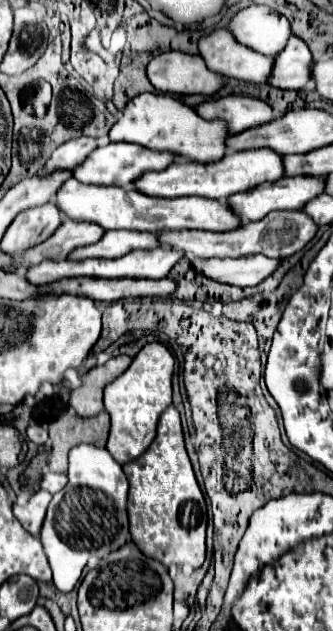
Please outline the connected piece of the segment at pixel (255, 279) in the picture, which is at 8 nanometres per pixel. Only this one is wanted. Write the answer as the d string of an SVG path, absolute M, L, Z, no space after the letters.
M262 254L242 256L242 258L194 258L190 268L210 280L230 286L258 286L264 278L268 278L280 260L266 258Z

